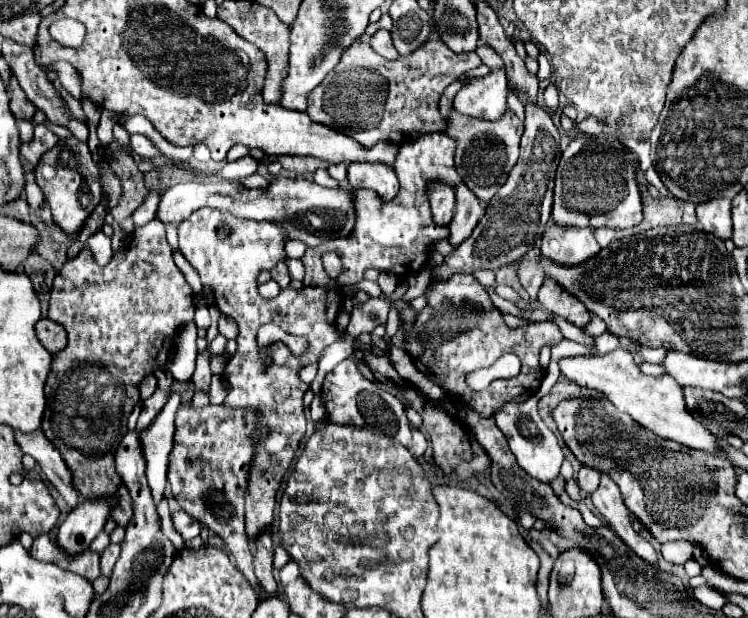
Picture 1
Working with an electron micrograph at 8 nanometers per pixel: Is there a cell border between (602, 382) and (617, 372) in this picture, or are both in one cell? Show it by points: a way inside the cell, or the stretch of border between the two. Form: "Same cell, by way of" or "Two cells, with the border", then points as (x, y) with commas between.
Same cell, by way of (607, 375)

